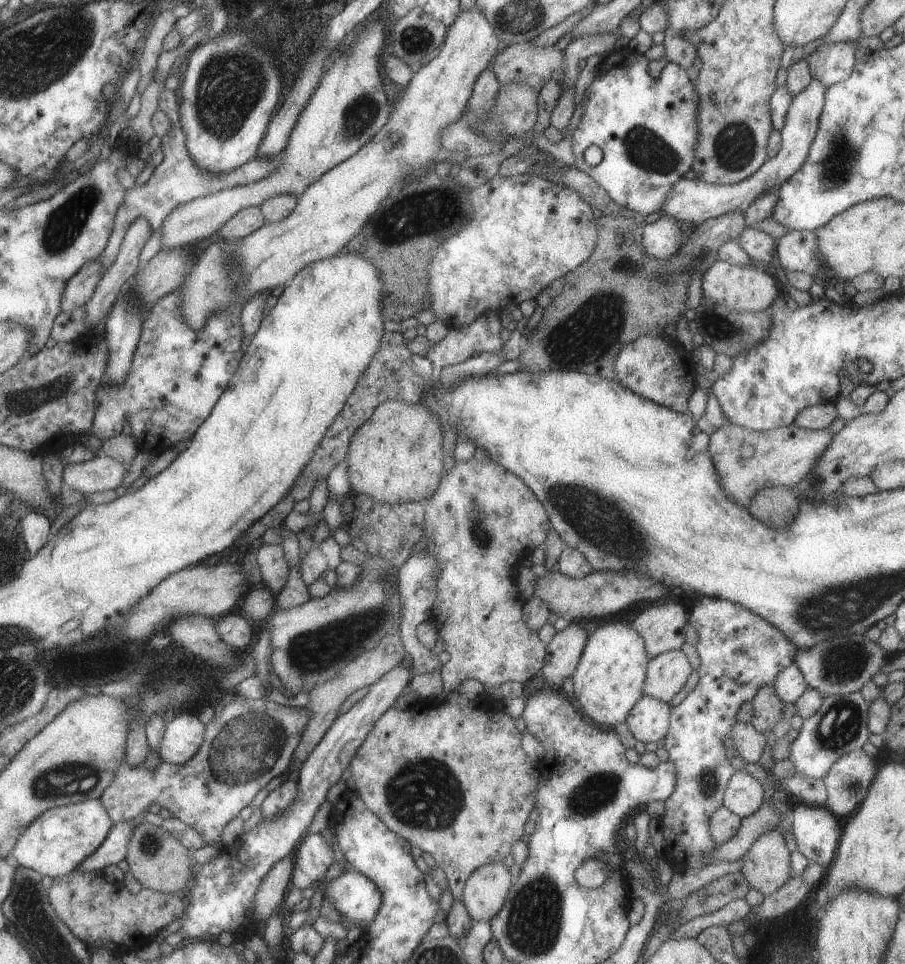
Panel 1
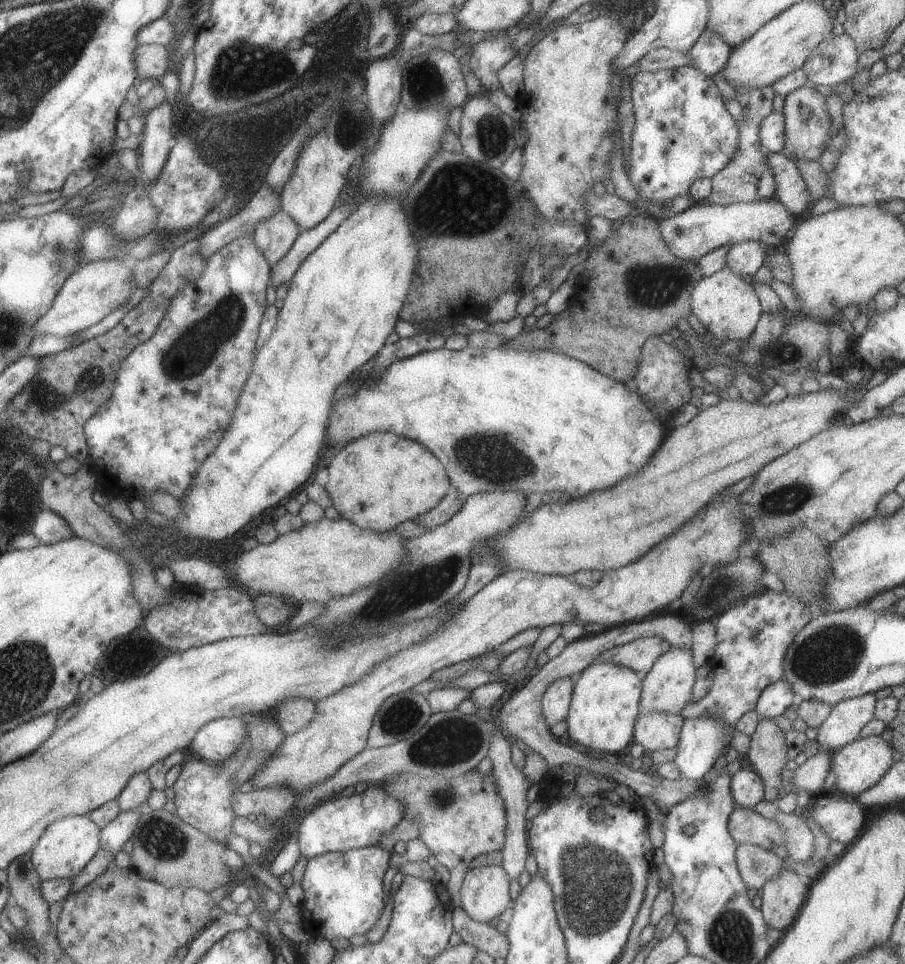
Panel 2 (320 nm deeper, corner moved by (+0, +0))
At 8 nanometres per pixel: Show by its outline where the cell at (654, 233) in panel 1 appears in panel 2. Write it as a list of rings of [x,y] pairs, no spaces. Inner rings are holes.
[[[775,196],[760,201],[728,205],[700,202],[675,216],[658,221],[658,228],[669,252],[675,258],[696,261],[709,251],[743,241],[755,241],[766,249],[774,250],[781,244],[785,232],[793,226],[794,216]]]

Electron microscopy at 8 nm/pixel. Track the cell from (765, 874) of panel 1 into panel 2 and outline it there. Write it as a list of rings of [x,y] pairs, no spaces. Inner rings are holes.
[[[789,869],[763,884],[760,911],[768,928],[775,928],[782,934],[792,925],[806,900],[808,887],[807,881]]]

